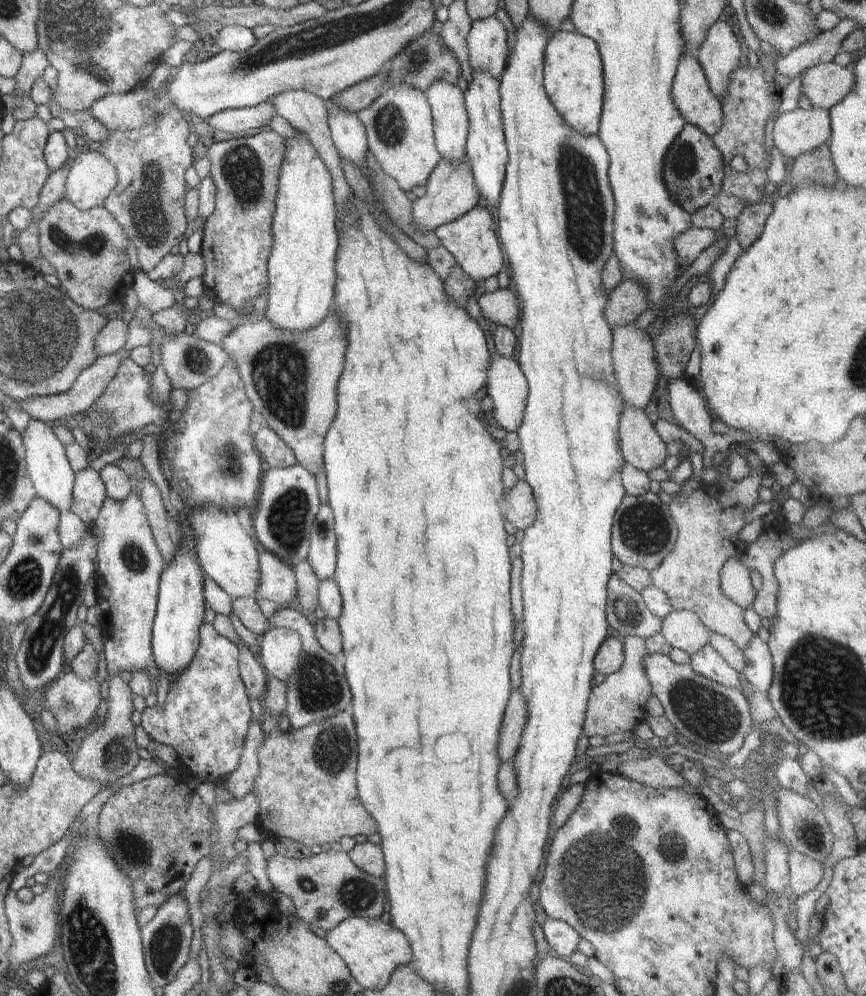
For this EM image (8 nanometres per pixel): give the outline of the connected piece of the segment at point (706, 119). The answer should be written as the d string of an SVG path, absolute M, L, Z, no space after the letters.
M684 52L677 66L671 95L675 102L675 107L688 125L697 126L710 138L720 130L723 121L722 105L709 89L705 72L700 66L696 56Z

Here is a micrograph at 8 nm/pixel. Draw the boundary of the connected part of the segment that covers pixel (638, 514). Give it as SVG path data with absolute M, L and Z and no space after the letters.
M648 490L640 496L626 494L614 515L611 551L622 564L640 567L651 573L672 552L678 533L669 506L662 503L656 493Z

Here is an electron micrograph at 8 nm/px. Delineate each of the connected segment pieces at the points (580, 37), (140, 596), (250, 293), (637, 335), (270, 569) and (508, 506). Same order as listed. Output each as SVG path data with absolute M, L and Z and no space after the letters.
M558 30L552 34L545 48L543 85L560 116L576 132L584 136L598 132L605 84L601 54L591 38L576 31Z
M132 491L122 502L106 497L98 518L92 523L95 535L99 537L97 548L97 587L99 594L97 604L101 608L110 626L110 636L104 641L105 658L107 662L107 680L112 675L118 675L122 670L148 671L154 666L154 655L151 647L153 639L153 622L157 611L159 597L159 582L165 569L165 560L155 543L147 514L141 498Z
M268 130L262 131L259 134L253 135L251 137L239 137L237 139L232 139L229 141L221 141L217 143L213 143L208 151L207 151L207 158L211 162L210 167L210 174L209 176L214 181L216 185L217 195L215 198L215 209L211 212L211 215L205 220L204 227L203 227L203 241L200 250L200 254L204 259L204 274L202 277L203 282L203 289L208 298L212 300L212 302L226 302L229 304L234 310L242 315L244 306L251 302L254 305L255 300L262 294L262 292L267 290L267 260L271 253L271 248L273 245L273 214L275 213L275 200L278 194L279 189L279 174L280 174L280 167L283 161L284 156L284 149L285 149L285 140L279 135L276 134L276 131Z
M635 323L614 325L611 333L613 334L611 350L613 371L623 404L624 406L632 405L644 411L656 388L660 374L655 358L654 341L645 329L639 328Z
M258 548L260 582L255 598L272 600L281 608L292 605L296 598L296 576L293 567L282 562L274 553Z
M518 481L509 490L502 501L503 516L517 530L526 530L535 523L537 515L537 504L531 491L530 485L526 481Z

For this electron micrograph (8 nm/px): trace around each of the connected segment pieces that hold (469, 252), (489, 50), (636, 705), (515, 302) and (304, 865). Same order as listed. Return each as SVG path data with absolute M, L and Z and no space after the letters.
M479 204L476 205L464 216L435 228L434 234L436 234L436 236L440 239L441 245L444 246L448 252L452 253L452 256L454 256L456 262L460 265L460 268L462 268L462 270L474 282L498 276L500 270L502 270L502 267L506 265L505 256L497 235L496 222L492 219L492 216L490 215L488 209L486 209L486 206L483 207Z
M496 15L473 21L467 49L473 71L488 71L493 79L501 78L509 57L508 34Z
M632 634L621 639L625 657L622 668L609 674L601 684L591 688L583 722L583 732L590 737L605 737L610 734L631 733L640 721L648 717L646 701L652 694L647 676L644 674L642 657L646 655L645 639Z
M511 288L484 293L478 298L478 306L485 318L492 323L517 332L521 318L521 304Z
M324 849L319 854L303 859L293 859L276 853L267 859L266 872L274 890L286 894L292 900L296 915L304 923L326 932L350 917L380 917L384 912L384 904L388 902L382 880L360 870L343 851Z

